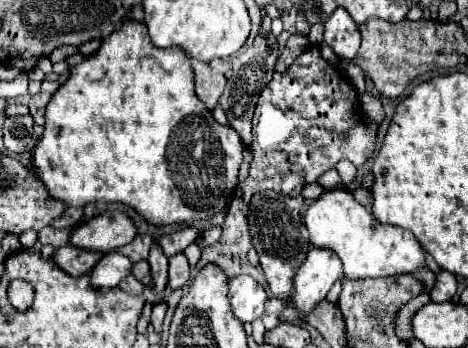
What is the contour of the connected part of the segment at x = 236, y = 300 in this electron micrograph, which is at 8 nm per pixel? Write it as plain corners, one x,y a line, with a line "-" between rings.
240,275
230,279
228,299
240,321
254,321
264,313
264,303
268,297
258,281
254,281
250,275

